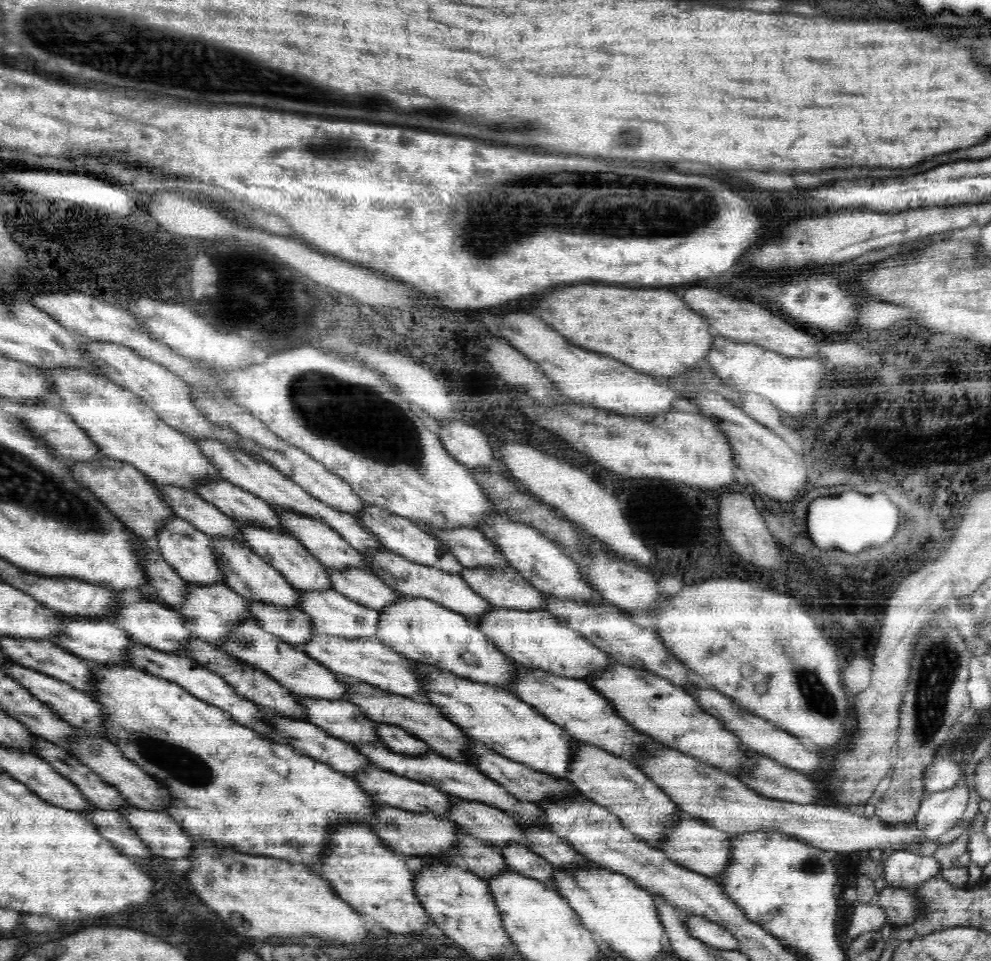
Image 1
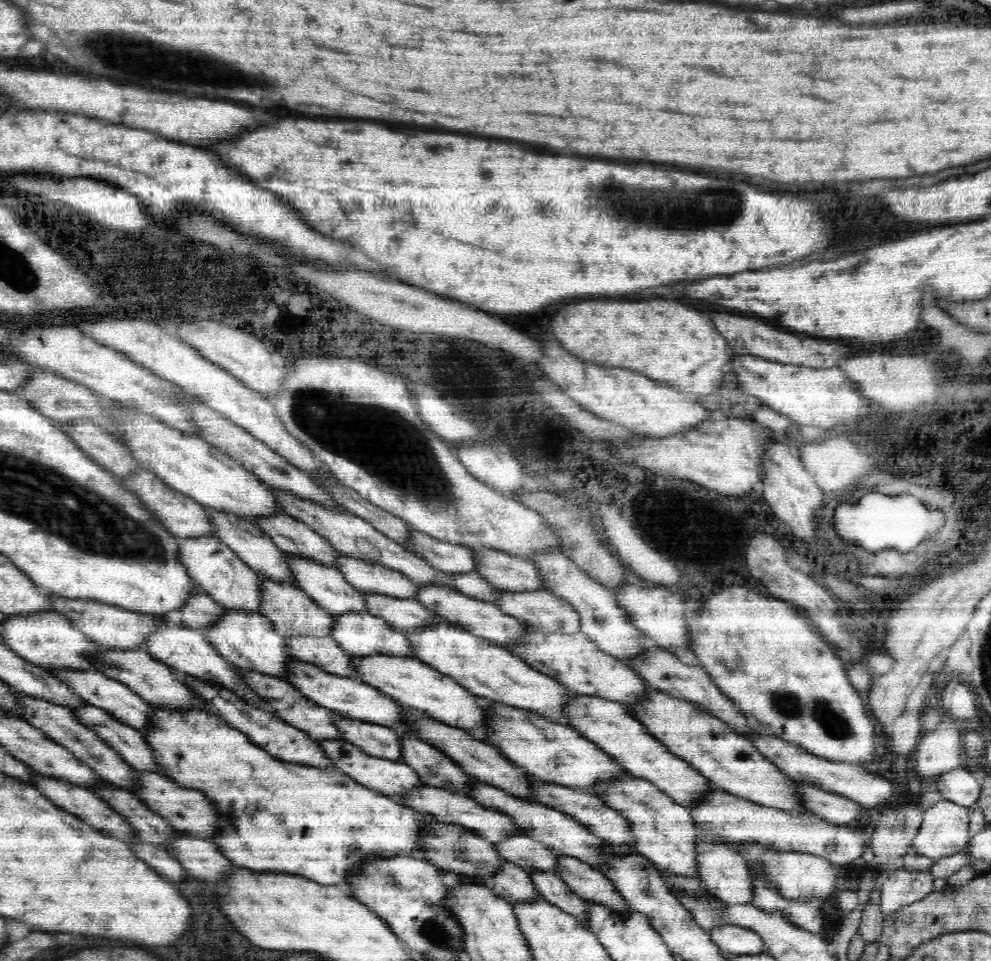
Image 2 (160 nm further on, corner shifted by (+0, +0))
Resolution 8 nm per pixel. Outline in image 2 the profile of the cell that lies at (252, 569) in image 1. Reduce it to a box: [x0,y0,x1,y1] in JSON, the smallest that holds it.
[260,578,334,637]

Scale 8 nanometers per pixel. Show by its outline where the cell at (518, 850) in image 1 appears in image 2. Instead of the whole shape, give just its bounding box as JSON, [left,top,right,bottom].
[530,871,588,927]

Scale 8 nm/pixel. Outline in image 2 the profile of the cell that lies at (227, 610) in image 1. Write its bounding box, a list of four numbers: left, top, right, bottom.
[204,609,293,683]

